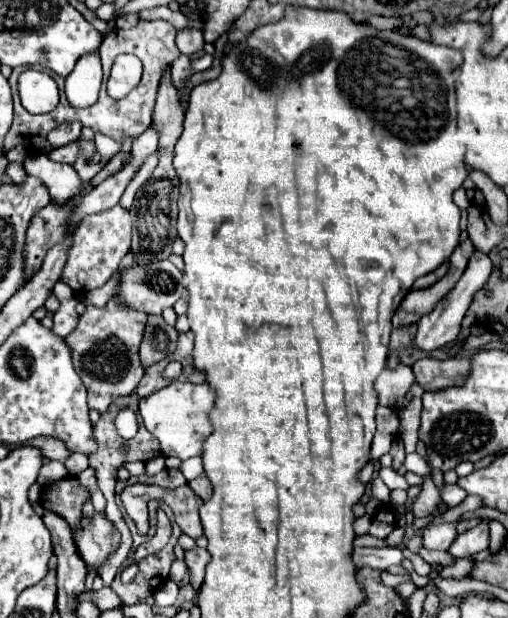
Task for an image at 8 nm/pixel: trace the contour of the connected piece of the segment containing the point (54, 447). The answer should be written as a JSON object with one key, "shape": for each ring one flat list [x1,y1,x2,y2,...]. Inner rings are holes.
{"shape":[[35,437,33,441,25,441,25,445,37,447,45,459,55,459,55,461,65,461,69,457,69,449,63,445,63,441,57,441,53,437]]}

